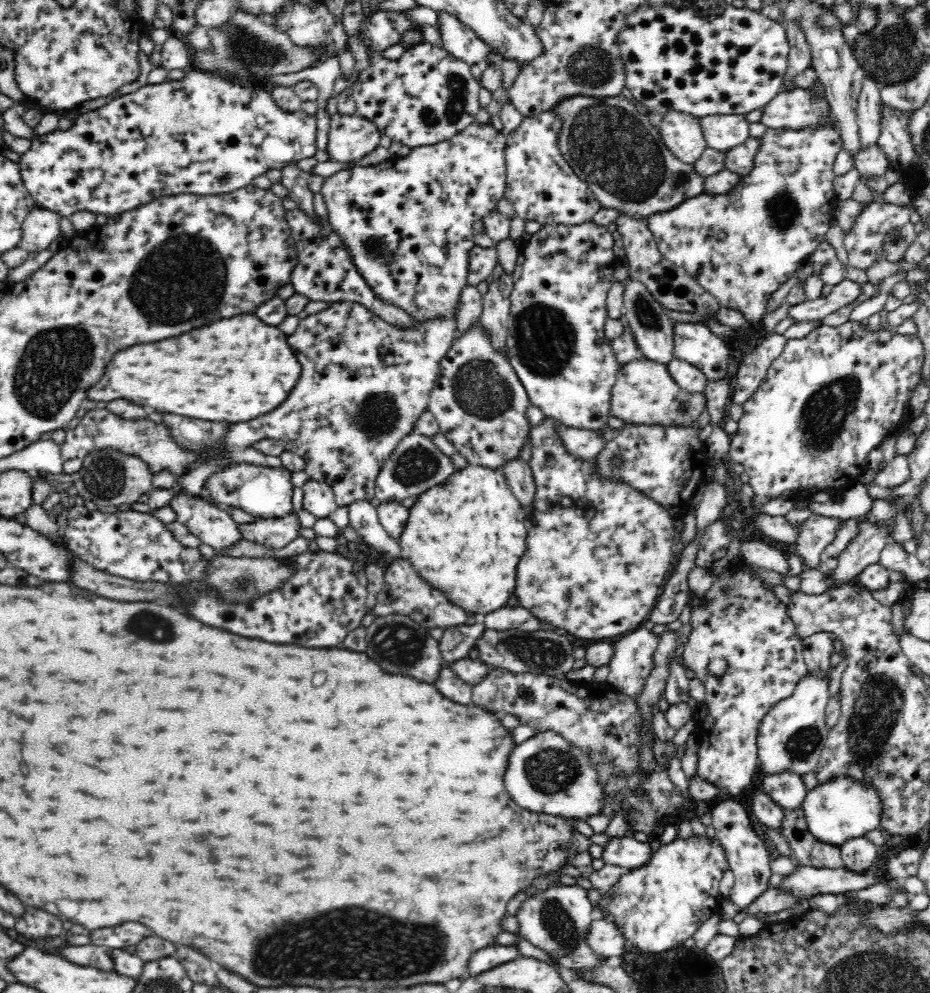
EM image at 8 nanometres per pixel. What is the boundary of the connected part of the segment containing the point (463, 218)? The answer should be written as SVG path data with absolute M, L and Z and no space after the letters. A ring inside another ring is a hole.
M475 120L458 134L454 134L452 138L438 142L438 144L430 144L430 146L418 146L412 148L411 152L402 157L396 157L392 160L384 161L375 165L358 166L354 165L349 169L342 169L335 174L324 178L321 188L324 197L328 216L326 220L334 231L340 235L340 239L347 245L348 253L352 257L352 263L356 265L358 273L366 279L368 286L378 295L378 298L400 307L416 322L425 321L426 319L439 319L453 315L458 312L460 294L462 289L468 285L467 276L469 273L468 257L469 252L474 248L474 232L472 224L476 220L482 220L485 214L496 210L496 203L505 196L506 169L505 169L505 148L507 133L503 130L496 130L491 124L478 124Z

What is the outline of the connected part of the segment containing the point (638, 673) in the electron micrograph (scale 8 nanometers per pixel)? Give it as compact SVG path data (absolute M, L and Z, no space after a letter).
M645 627L630 631L628 634L620 636L614 640L614 654L608 662L610 672L607 681L613 688L630 696L635 702L635 696L644 686L644 681L648 678L652 670L652 658L658 646L659 635Z

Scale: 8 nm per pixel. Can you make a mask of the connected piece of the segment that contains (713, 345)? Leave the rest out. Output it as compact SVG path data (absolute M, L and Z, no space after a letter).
M682 322L674 325L674 358L702 370L708 380L725 377L732 351L710 326Z

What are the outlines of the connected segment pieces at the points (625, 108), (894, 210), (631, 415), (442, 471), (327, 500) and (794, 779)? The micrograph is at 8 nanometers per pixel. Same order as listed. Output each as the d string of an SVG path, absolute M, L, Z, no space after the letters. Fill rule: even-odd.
M621 94L608 98L572 96L554 109L562 119L558 148L575 173L584 181L604 209L616 209L632 219L646 221L652 213L673 209L686 199L704 193L704 176L693 164L684 164L664 144L657 126L649 122L648 114L640 114L637 106Z
M870 203L856 217L852 228L844 235L844 247L848 251L848 260L854 268L866 270L876 260L882 260L885 256L885 243L888 234L896 234L898 228L902 228L910 220L910 214L914 210L912 204L898 206L890 203Z
M640 358L620 365L611 394L610 414L625 424L648 426L690 426L706 407L702 393L688 392L674 381L665 364Z
M414 431L402 438L397 450L386 460L375 481L375 496L381 503L401 503L406 498L418 497L428 488L442 485L454 472L457 469L451 458L436 447L431 437Z
M309 479L302 488L303 509L314 515L317 520L329 518L339 508L334 491L324 482Z
M790 771L766 775L761 786L782 807L782 810L801 807L809 791L802 781L802 775Z

